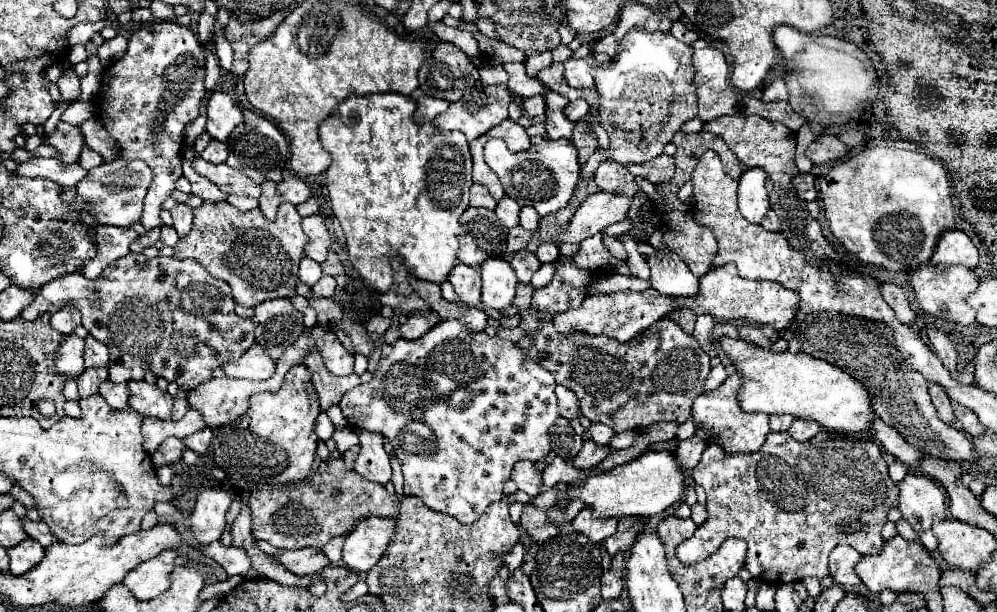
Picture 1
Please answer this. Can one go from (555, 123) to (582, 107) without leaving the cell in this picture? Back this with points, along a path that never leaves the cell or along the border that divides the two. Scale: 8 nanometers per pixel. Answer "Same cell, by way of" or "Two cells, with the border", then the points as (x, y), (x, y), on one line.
Two cells, with the border (571, 101), (566, 106), (564, 112), (572, 122), (577, 123)

